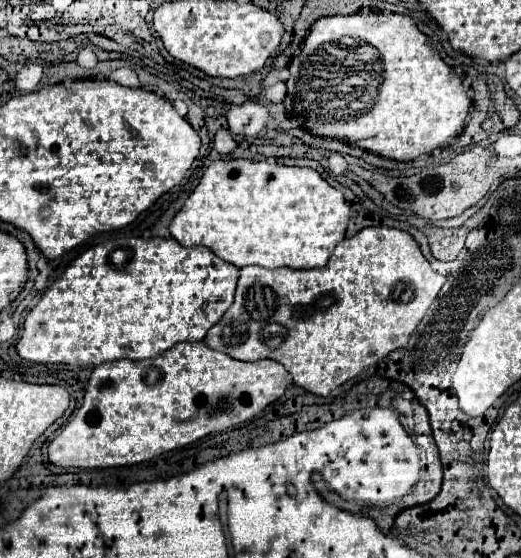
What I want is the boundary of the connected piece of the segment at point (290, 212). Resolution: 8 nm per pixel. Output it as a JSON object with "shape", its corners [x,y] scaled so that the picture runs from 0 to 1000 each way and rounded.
{"shape":[[[413,287],[324,401],[328,423],[347,441],[397,441],[420,462],[455,480],[493,473],[505,480],[608,480],[624,477],[639,444],[662,427],[670,366],[655,341],[639,337],[601,301],[543,297],[524,287]]]}

